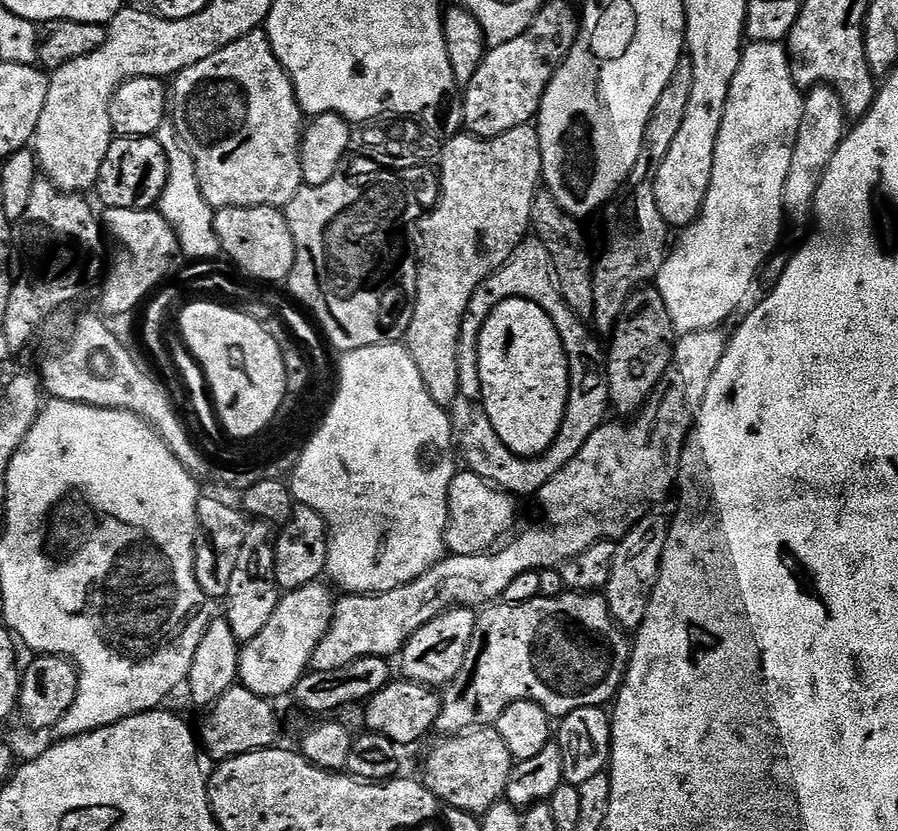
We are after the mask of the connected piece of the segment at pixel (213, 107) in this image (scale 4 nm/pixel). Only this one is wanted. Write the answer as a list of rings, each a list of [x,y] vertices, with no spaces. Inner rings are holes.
[[[267,31],[246,34],[238,42],[230,42],[230,46],[222,46],[218,54],[210,54],[210,58],[202,58],[202,62],[176,73],[170,84],[170,120],[176,125],[184,149],[194,158],[202,198],[214,210],[287,206],[304,184],[300,138],[306,117],[300,110],[292,79],[270,46]]]

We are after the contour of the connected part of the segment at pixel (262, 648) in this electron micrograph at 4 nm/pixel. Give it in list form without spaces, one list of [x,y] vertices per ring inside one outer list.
[[[317,582],[293,588],[281,595],[270,622],[258,630],[249,644],[241,647],[238,680],[243,687],[265,698],[277,698],[287,692],[289,695],[295,689],[296,683],[309,671],[314,650],[328,629],[334,607],[331,591],[333,589],[327,583]]]

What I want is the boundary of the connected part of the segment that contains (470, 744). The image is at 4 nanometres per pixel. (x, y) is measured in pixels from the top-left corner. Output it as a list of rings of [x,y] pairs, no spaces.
[[[495,726],[465,728],[463,732],[445,735],[428,752],[424,760],[422,782],[436,795],[441,805],[463,812],[483,814],[497,801],[505,799],[504,791],[514,761],[502,734]]]

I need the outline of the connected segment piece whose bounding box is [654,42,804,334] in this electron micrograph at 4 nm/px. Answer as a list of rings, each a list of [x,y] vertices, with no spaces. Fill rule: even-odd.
[[[749,43],[740,54],[740,65],[738,74],[734,74],[734,82],[730,82],[730,94],[726,98],[726,110],[722,114],[722,126],[718,130],[718,142],[714,146],[714,170],[710,178],[710,190],[706,194],[704,209],[700,211],[700,217],[694,223],[675,237],[670,251],[664,258],[664,264],[655,278],[654,286],[662,294],[662,302],[666,302],[666,310],[672,319],[672,325],[677,333],[697,332],[698,330],[710,330],[720,328],[723,320],[743,302],[751,290],[752,284],[757,283],[760,269],[768,263],[773,252],[781,247],[780,235],[784,232],[784,220],[786,221],[786,209],[784,206],[784,191],[786,190],[786,174],[790,174],[790,158],[794,154],[794,146],[798,138],[800,123],[804,117],[804,96],[801,89],[797,88],[792,80],[792,71],[788,61],[788,50],[783,43],[778,44],[758,44]]]

